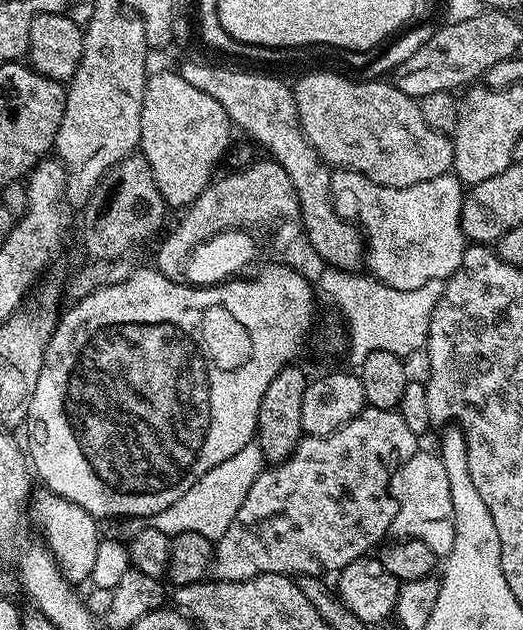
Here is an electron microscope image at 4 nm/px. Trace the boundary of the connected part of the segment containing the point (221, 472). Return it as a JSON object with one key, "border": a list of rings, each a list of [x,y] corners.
{"border":[[[251,443],[240,447],[232,459],[224,459],[208,475],[200,475],[172,507],[164,507],[152,519],[153,528],[164,531],[168,534],[183,533],[184,531],[196,531],[204,535],[209,541],[217,542],[218,538],[228,531],[228,526],[232,524],[232,519],[236,519],[236,511],[240,511],[240,503],[244,503],[244,495],[248,495],[248,487],[256,483],[256,479],[264,468],[264,458],[261,447],[257,443]]]}

